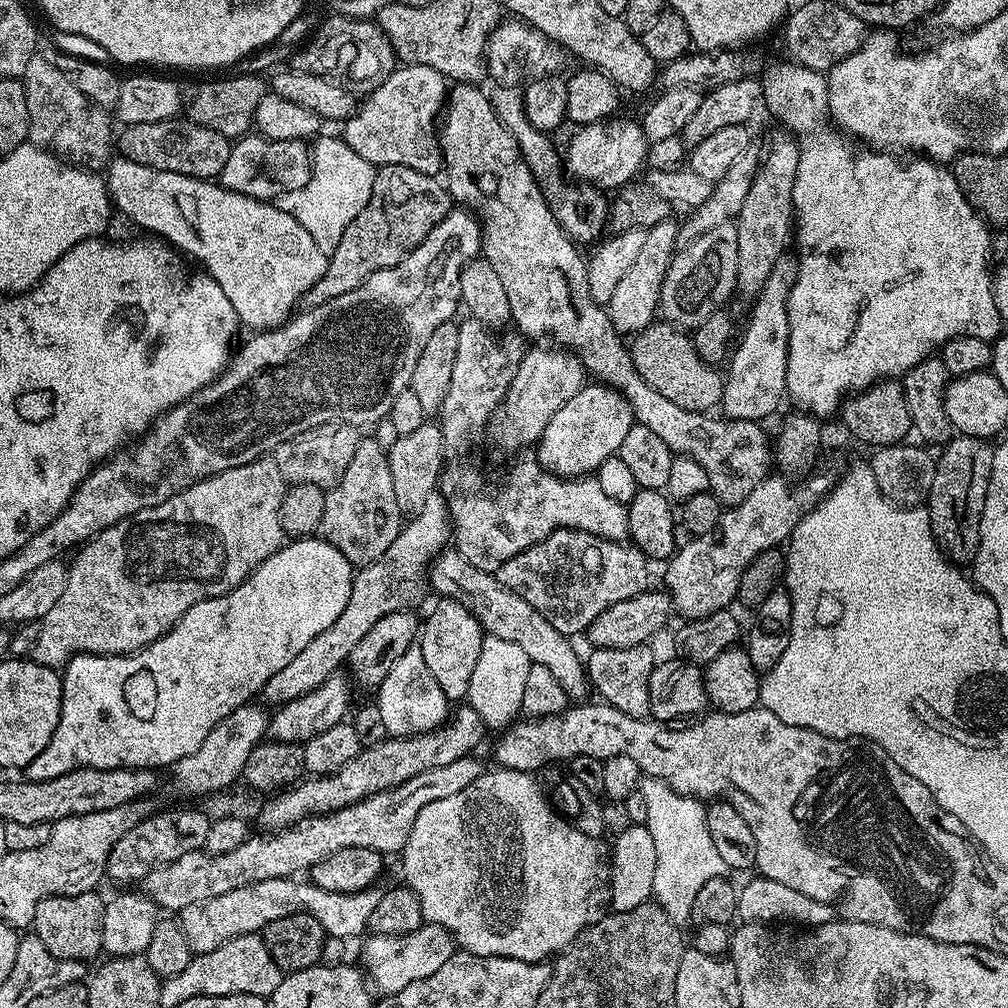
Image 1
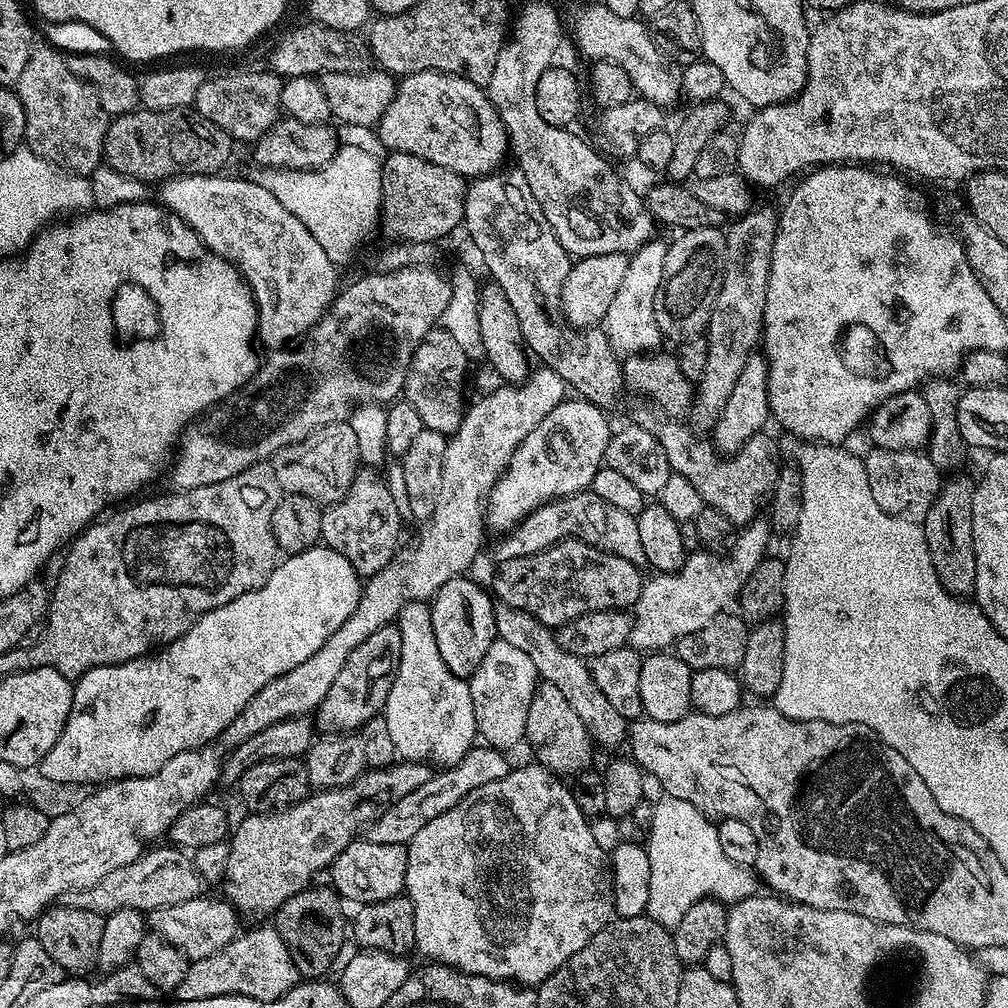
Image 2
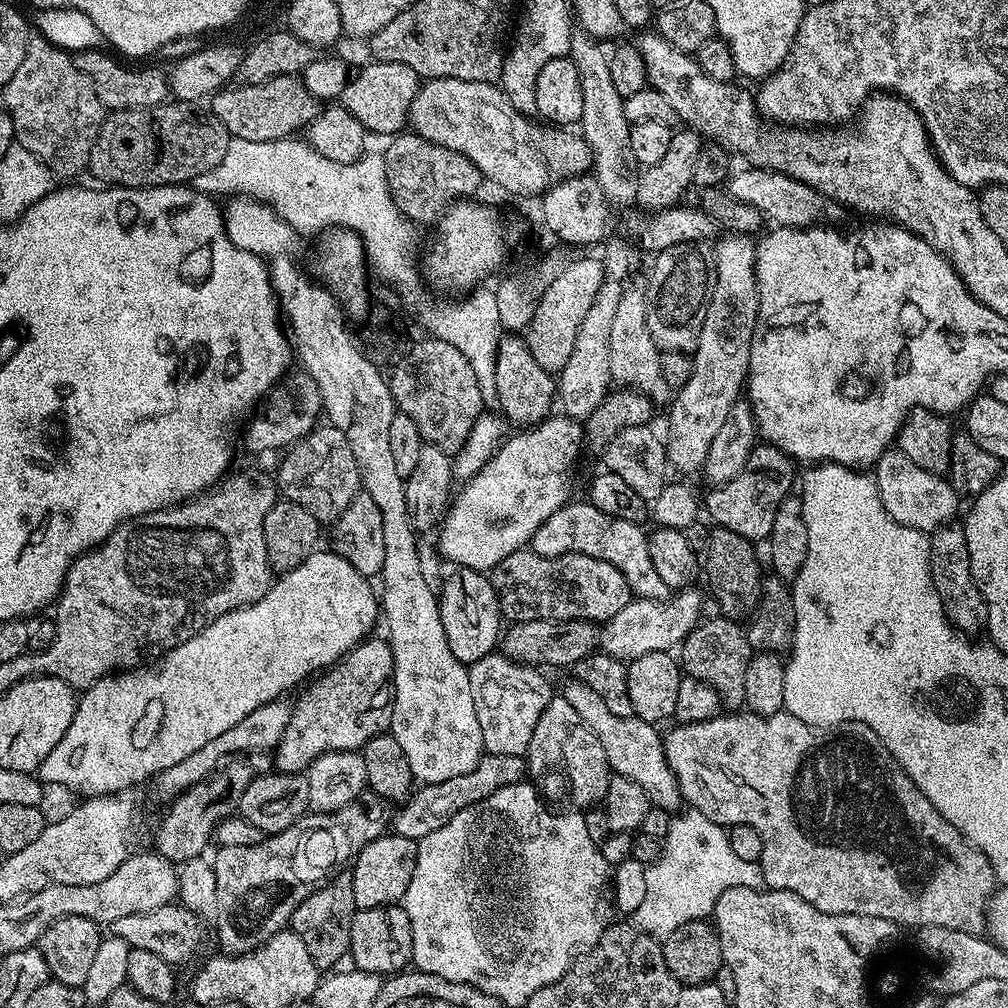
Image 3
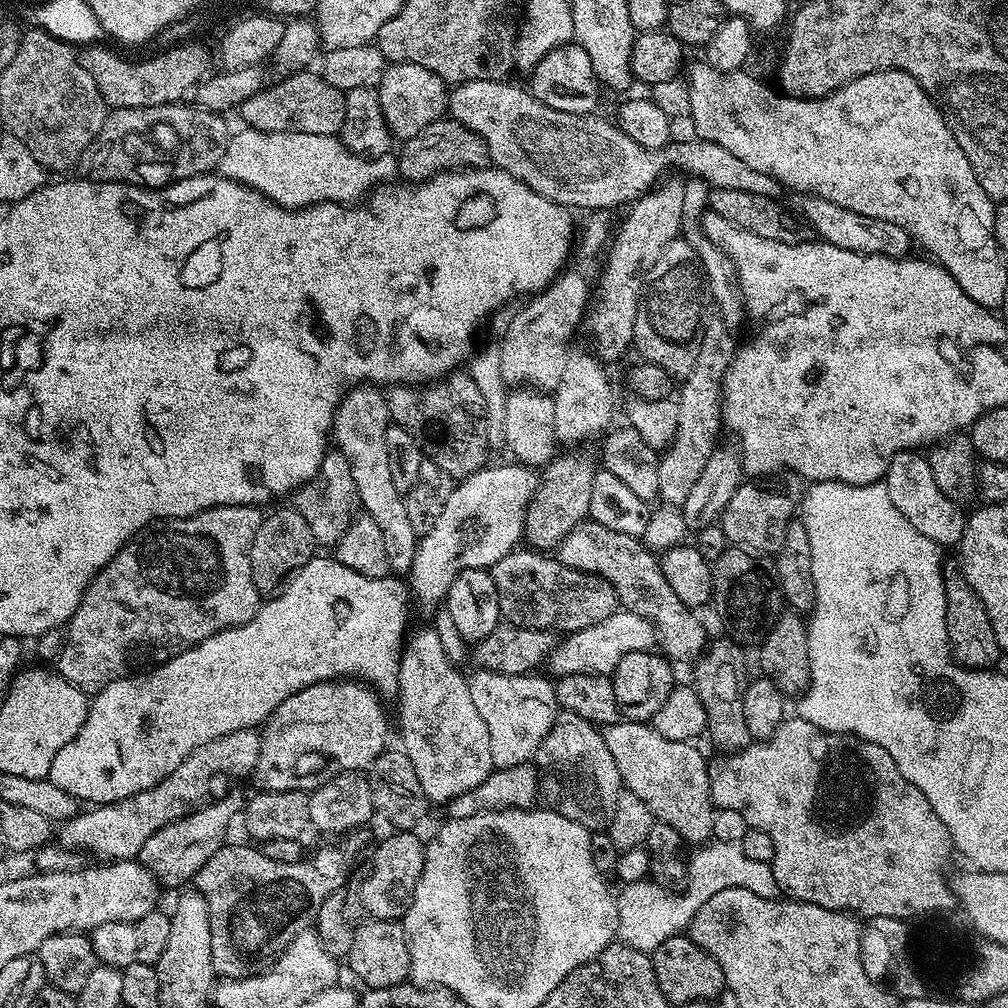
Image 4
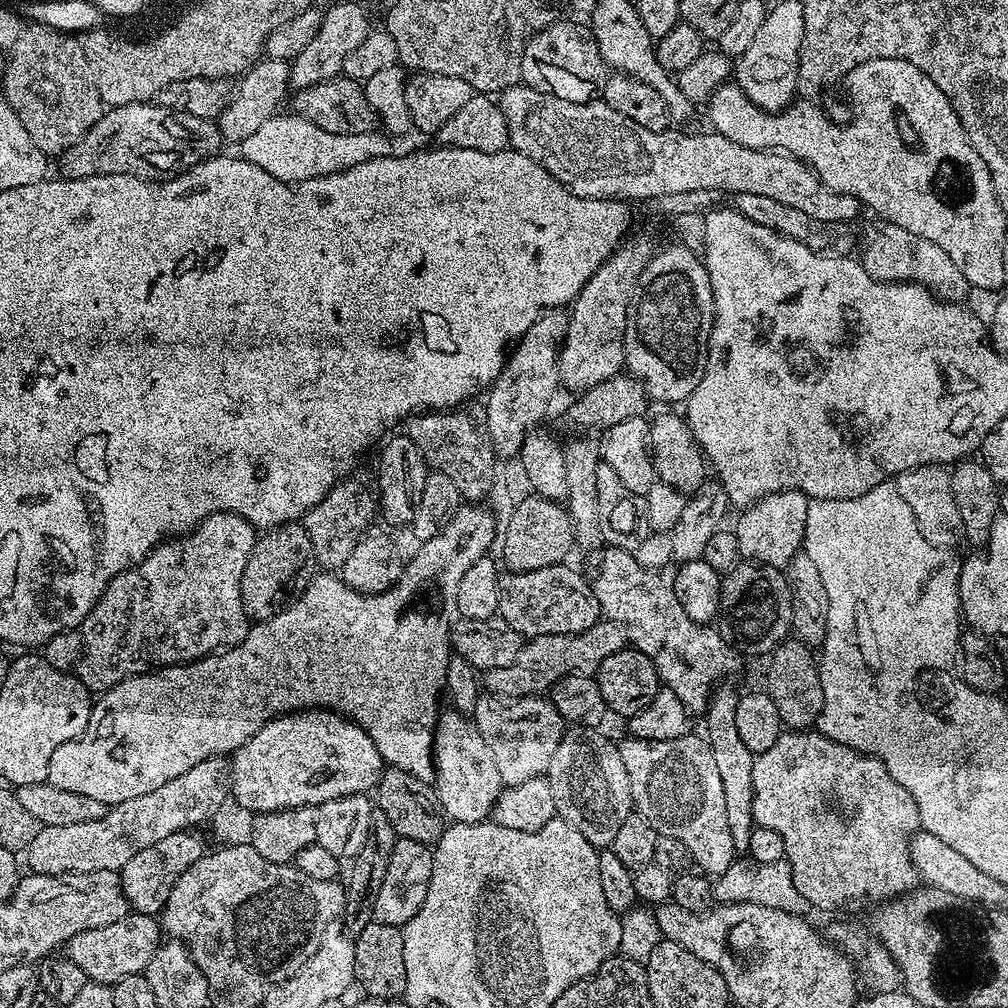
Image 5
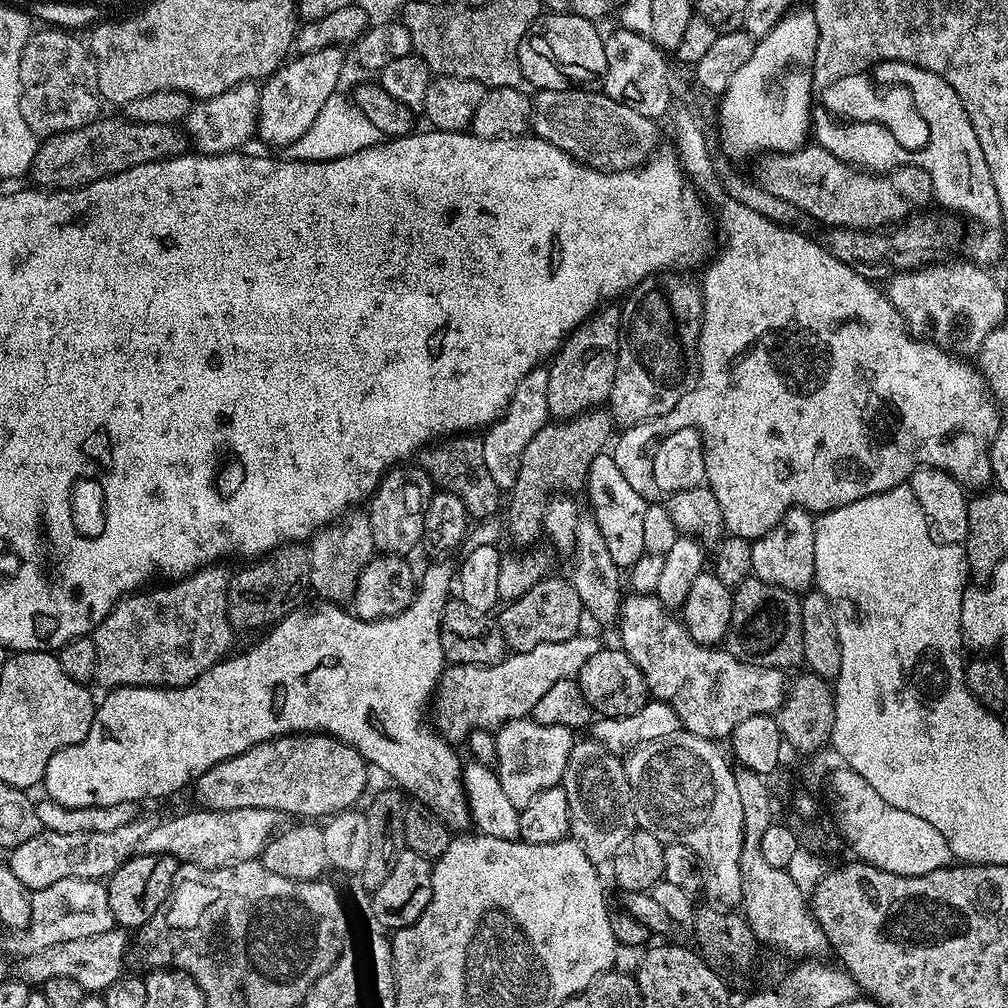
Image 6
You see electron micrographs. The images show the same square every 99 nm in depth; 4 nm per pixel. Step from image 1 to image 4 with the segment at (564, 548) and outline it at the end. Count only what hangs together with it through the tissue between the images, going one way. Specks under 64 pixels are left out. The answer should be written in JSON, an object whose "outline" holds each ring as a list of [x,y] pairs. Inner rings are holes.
{"outline":[[[514,550],[506,554],[490,569],[494,586],[498,590],[500,615],[507,623],[517,624],[523,628],[547,628],[557,634],[567,634],[586,630],[586,626],[594,626],[594,622],[602,622],[602,618],[610,618],[610,614],[618,611],[616,591],[614,586],[610,586],[610,582],[601,580],[598,576],[592,576],[589,572],[566,566],[561,560],[543,551],[520,551]]]}

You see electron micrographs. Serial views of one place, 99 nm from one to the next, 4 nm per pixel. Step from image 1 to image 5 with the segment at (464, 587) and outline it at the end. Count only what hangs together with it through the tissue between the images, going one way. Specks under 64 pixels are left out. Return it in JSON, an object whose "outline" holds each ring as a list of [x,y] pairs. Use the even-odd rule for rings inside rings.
{"outline":[[[689,734],[669,740],[624,738],[624,741],[619,741],[618,747],[622,766],[626,766],[626,778],[630,778],[633,809],[644,816],[658,834],[678,838],[678,842],[688,848],[691,863],[697,869],[729,868],[737,859],[738,853],[726,818],[726,793],[722,791],[722,777],[718,774],[716,763],[710,754],[710,746],[703,735]]]}

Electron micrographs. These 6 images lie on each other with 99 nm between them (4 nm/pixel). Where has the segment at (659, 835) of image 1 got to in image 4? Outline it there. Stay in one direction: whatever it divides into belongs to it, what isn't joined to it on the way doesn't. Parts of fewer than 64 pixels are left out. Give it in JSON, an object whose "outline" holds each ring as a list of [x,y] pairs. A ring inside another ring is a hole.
{"outline":[[[708,842],[697,847],[686,864],[686,883],[682,890],[666,890],[651,879],[624,884],[615,893],[618,906],[618,936],[634,950],[652,953],[666,938],[681,935],[691,924],[694,914],[718,894],[718,890],[741,888],[758,894],[758,898],[777,899],[778,889],[771,863],[757,862],[748,858],[737,843]]]}

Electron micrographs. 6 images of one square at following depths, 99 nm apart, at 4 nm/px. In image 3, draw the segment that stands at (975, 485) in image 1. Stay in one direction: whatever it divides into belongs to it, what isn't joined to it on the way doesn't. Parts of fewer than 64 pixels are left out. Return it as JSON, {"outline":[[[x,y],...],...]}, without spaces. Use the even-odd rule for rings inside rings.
{"outline":[[[959,523],[943,524],[931,533],[927,541],[930,546],[930,574],[934,590],[942,602],[944,612],[953,628],[965,634],[985,631],[988,622],[988,607],[978,590],[970,570],[970,550],[966,550],[966,534]]]}

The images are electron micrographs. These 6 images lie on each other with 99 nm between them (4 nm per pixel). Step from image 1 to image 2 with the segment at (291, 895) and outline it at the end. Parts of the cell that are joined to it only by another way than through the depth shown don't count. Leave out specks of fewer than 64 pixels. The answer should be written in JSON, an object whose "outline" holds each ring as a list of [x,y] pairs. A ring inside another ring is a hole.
{"outline":[[[207,894],[190,898],[186,902],[174,902],[174,906],[162,906],[147,913],[146,924],[153,932],[157,932],[170,946],[183,952],[189,961],[201,960],[215,951],[222,950],[238,935],[238,917],[227,899],[211,900]]]}

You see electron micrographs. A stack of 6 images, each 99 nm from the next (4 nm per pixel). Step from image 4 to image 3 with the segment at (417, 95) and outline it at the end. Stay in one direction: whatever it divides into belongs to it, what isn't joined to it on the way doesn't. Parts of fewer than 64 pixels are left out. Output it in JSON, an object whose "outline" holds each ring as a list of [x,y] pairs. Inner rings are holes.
{"outline":[[[385,60],[368,62],[357,76],[355,73],[349,79],[344,88],[342,107],[354,114],[369,133],[377,132],[383,138],[391,138],[405,131],[408,111],[412,108],[421,83],[422,77],[410,70],[410,66]]]}

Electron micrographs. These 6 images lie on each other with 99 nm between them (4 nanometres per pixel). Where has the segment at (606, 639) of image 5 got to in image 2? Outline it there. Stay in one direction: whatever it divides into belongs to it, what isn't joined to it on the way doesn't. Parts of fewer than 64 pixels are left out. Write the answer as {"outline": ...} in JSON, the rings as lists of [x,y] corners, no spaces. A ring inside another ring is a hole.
{"outline":[[[767,519],[751,520],[735,533],[732,549],[725,556],[715,556],[712,550],[696,550],[678,572],[662,572],[653,575],[653,580],[645,579],[631,613],[631,647],[644,654],[668,650],[686,634],[702,630],[710,618],[719,616],[731,600],[733,603],[739,597],[746,578],[754,574],[754,566],[766,559],[764,551],[771,536],[774,532]]]}

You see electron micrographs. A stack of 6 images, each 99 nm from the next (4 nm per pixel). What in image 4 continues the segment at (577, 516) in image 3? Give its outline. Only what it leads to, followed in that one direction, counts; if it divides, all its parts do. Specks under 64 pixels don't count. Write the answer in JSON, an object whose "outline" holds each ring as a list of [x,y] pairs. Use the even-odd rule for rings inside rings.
{"outline":[[[589,518],[574,526],[574,530],[562,538],[562,542],[554,549],[554,556],[566,566],[610,582],[621,609],[638,614],[652,623],[656,629],[659,651],[669,661],[694,662],[709,643],[710,636],[704,633],[696,617],[699,615],[687,608],[682,598],[674,594],[674,590],[670,590],[670,582],[666,582],[666,574],[662,574],[657,553],[650,552],[641,537],[618,534]]]}

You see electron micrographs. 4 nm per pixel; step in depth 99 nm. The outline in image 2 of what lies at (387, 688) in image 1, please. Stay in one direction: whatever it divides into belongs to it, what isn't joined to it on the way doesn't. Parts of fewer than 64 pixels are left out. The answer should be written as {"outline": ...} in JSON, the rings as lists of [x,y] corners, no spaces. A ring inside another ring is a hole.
{"outline":[[[427,603],[405,604],[394,623],[398,634],[402,634],[402,654],[382,715],[396,747],[396,755],[441,769],[451,768],[466,758],[478,740],[468,680],[450,674],[446,662],[442,662],[438,642],[434,639],[432,609]]]}

